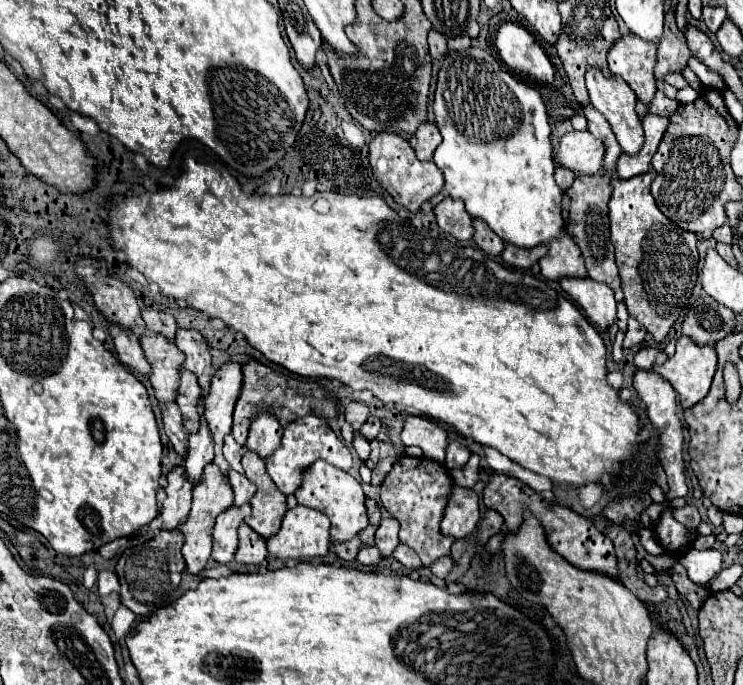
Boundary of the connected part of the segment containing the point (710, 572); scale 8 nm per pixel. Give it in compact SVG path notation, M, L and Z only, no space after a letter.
M689 550L689 554L681 558L681 564L685 566L691 582L701 586L703 590L709 590L711 578L721 572L721 558L723 554L719 550Z

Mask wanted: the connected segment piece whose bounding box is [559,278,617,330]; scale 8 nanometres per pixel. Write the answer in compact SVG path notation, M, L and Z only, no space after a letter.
M565 278L559 280L559 286L585 310L585 316L607 330L615 320L615 298L613 290L607 284L595 282L591 278Z

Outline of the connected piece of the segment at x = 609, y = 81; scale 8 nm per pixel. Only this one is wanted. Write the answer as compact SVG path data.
M589 66L587 72L585 72L585 82L587 82L587 90L589 90L589 100L591 104L607 118L619 146L623 152L627 154L637 154L641 150L641 144L643 144L643 128L641 128L641 120L635 112L635 102L637 102L637 96L631 92L629 84L617 76L609 76L605 78L601 74L599 68L595 66Z

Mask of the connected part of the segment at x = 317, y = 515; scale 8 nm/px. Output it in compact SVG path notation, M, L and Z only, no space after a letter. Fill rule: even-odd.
M295 506L285 512L279 532L267 538L269 554L289 560L307 560L329 552L329 518L313 508Z

